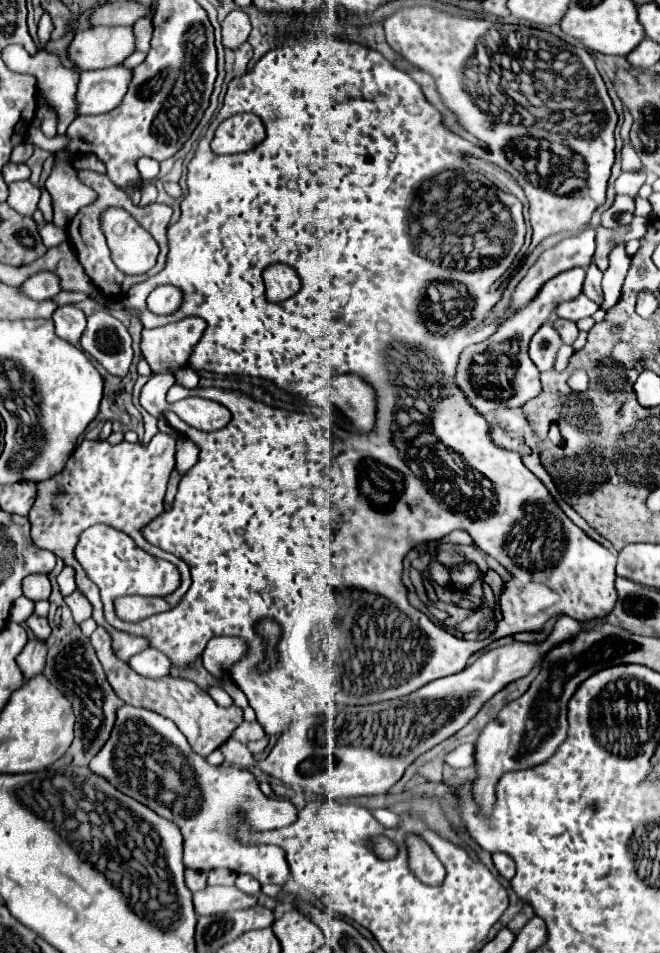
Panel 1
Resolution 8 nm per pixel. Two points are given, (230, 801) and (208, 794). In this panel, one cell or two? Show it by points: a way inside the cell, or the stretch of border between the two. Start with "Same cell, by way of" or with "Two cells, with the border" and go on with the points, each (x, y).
Same cell, by way of (219, 800)

